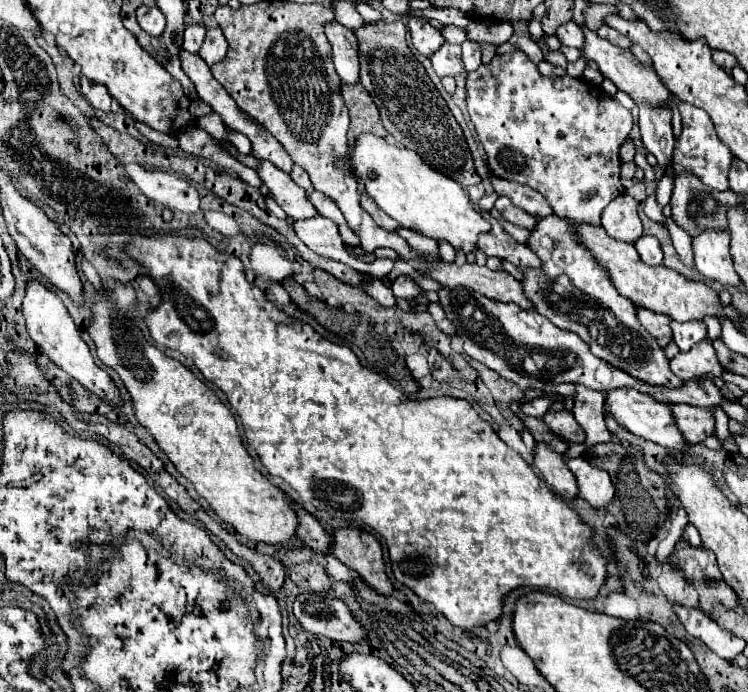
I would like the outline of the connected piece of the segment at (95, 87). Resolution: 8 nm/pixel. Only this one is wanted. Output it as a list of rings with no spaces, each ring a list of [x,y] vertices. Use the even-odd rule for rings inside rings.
[[[80,77],[80,87],[82,87],[82,95],[90,101],[92,107],[104,111],[104,113],[110,113],[110,103],[112,103],[112,97],[108,95],[106,87],[98,85],[98,83],[92,83],[90,79],[86,77]]]

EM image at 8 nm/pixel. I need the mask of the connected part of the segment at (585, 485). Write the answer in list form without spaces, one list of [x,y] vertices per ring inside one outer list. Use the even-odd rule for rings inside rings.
[[[582,457],[570,459],[568,469],[574,473],[578,487],[580,487],[580,497],[586,499],[592,507],[606,507],[612,497],[614,497],[614,485],[608,477],[606,471],[600,471],[598,467],[588,465]]]

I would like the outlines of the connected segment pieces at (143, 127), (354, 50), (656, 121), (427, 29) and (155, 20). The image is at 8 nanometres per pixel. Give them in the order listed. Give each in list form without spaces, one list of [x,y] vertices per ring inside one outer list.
[[[136,121],[136,129],[138,129],[144,137],[148,137],[152,143],[158,143],[158,145],[162,145],[162,147],[178,147],[178,141],[176,141],[174,135],[160,133],[160,131],[148,127],[148,125],[142,123],[142,121]]]
[[[342,23],[326,25],[326,37],[332,45],[332,57],[336,73],[342,83],[360,83],[360,59],[358,59],[358,41],[354,33]]]
[[[640,103],[640,133],[642,143],[648,153],[658,159],[658,165],[666,167],[672,161],[674,151],[674,135],[672,135],[672,109],[668,105],[650,107],[648,103]]]
[[[412,17],[408,21],[410,27],[410,35],[412,35],[412,43],[414,47],[424,55],[424,57],[432,57],[444,43],[444,37],[440,35],[438,29],[434,29],[428,19],[424,17]]]
[[[138,7],[136,11],[138,15],[138,23],[142,29],[146,29],[146,33],[150,33],[152,37],[160,37],[162,31],[166,29],[166,19],[162,15],[162,11],[158,11],[158,7]]]

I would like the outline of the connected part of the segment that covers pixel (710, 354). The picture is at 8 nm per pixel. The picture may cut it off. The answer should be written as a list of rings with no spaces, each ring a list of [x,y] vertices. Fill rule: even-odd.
[[[702,341],[696,347],[692,347],[686,353],[678,353],[672,361],[670,361],[670,369],[674,371],[674,375],[678,375],[680,379],[700,379],[706,375],[714,375],[718,377],[722,373],[722,367],[716,359],[716,353],[712,349],[710,341]]]

